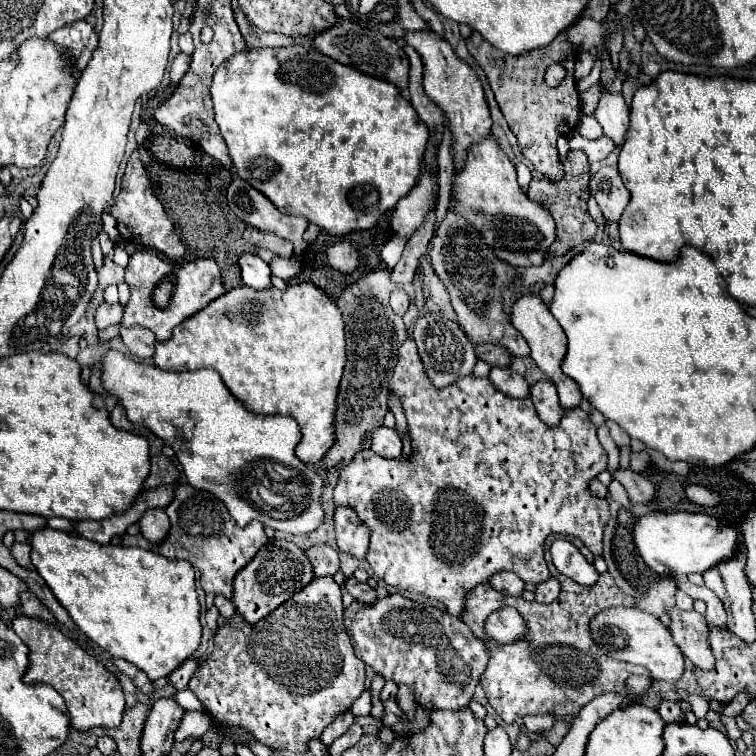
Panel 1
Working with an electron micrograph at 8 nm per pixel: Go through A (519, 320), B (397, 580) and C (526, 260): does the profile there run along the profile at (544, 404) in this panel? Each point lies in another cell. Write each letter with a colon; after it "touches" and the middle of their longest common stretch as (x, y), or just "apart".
A: touches (557, 395)
B: touches (540, 418)
C: apart

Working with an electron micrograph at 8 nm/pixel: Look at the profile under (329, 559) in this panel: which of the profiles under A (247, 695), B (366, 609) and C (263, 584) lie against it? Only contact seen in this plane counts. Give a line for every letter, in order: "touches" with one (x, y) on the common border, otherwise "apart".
A: touches (323, 576)
B: apart
C: touches (310, 563)

